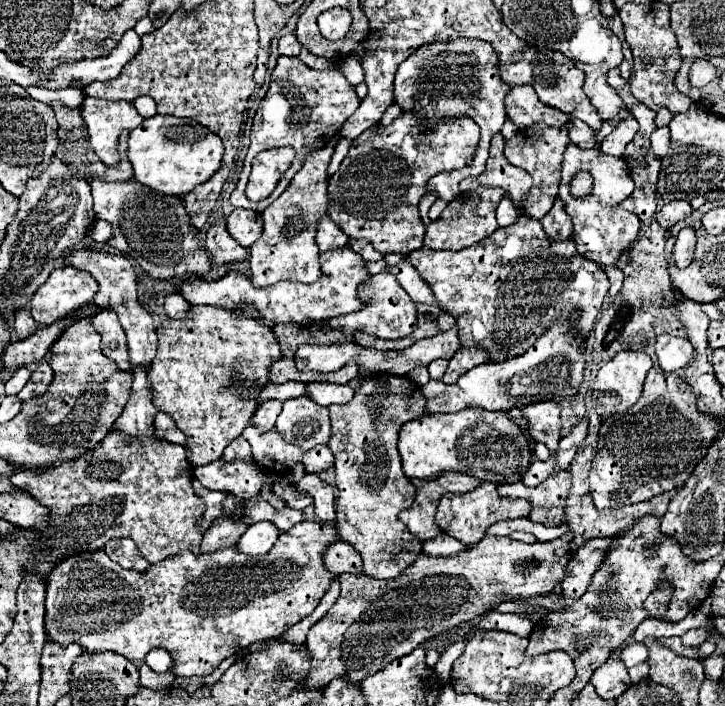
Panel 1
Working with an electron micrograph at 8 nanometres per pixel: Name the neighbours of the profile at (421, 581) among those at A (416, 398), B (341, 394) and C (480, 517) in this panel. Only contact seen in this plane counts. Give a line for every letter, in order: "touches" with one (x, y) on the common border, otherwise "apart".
A: touches (394, 576)
B: apart
C: touches (479, 541)

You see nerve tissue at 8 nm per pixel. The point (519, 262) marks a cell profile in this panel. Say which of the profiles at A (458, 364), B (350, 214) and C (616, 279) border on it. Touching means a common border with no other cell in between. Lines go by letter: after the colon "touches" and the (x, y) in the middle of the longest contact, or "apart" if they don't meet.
A: touches (479, 347)
B: touches (413, 250)
C: touches (608, 280)

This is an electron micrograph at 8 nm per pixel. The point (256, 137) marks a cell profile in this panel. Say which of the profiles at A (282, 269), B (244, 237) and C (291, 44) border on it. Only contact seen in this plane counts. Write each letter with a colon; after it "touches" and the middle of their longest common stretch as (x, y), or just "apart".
A: touches (305, 157)
B: touches (249, 209)
C: touches (289, 56)

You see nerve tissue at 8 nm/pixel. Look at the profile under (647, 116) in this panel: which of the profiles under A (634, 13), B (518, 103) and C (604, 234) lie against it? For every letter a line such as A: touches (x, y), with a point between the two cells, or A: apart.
A: touches (647, 106)
B: apart
C: touches (626, 198)

